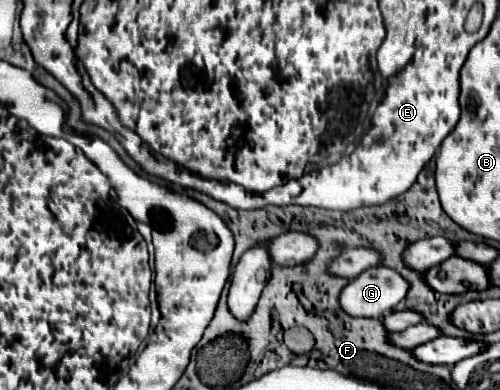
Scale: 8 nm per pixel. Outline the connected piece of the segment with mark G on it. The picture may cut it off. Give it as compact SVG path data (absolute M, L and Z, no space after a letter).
M384 265L370 267L356 279L350 279L340 293L340 307L350 317L378 319L392 311L408 291L408 283Z

